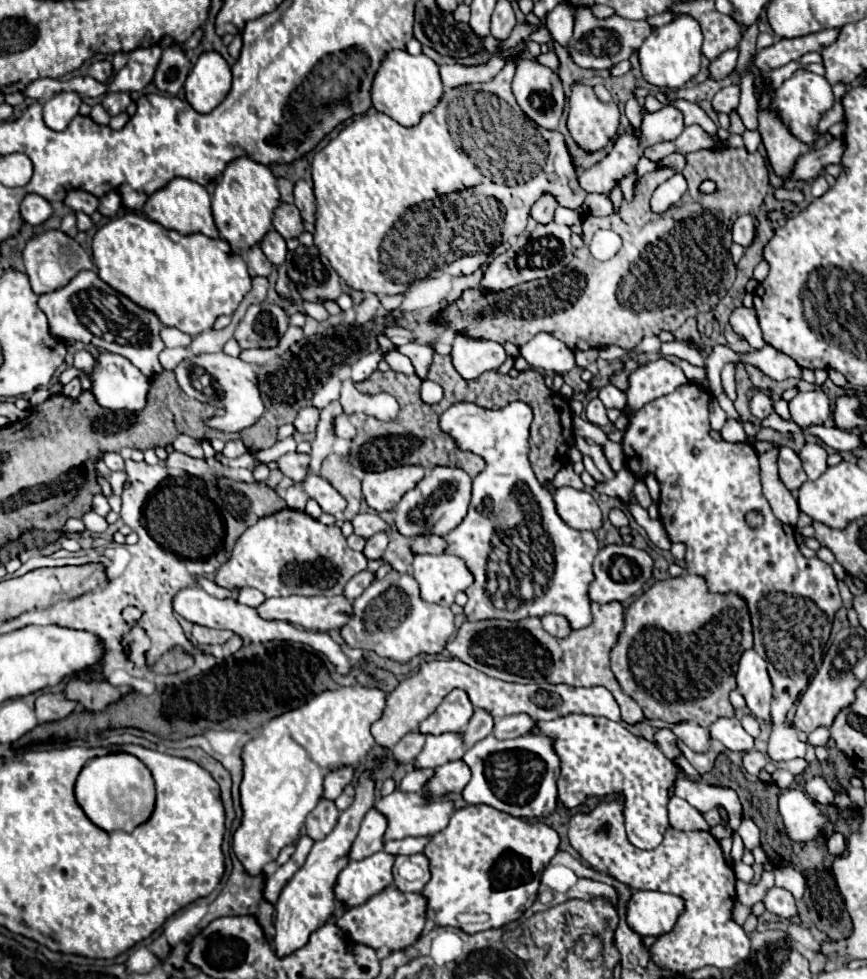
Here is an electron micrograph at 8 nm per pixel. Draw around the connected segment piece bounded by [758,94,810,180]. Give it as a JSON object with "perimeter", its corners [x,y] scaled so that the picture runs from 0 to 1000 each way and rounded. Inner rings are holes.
{"perimeter":[[[881,96],[874,102],[874,108],[877,108],[874,135],[879,139],[879,145],[881,145],[881,151],[884,151],[884,157],[886,157],[886,165],[890,170],[893,178],[897,182],[907,184],[907,182],[911,182],[911,174],[916,172],[916,165],[925,157],[930,157],[934,153],[934,149],[918,143],[909,135],[909,131],[900,125],[900,121],[884,112],[886,106],[888,106],[888,100],[890,100],[890,96]]]}

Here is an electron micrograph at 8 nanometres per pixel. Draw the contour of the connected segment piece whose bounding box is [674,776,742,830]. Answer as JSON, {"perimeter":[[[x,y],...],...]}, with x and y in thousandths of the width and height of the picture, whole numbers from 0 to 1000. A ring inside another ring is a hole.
{"perimeter":[[[787,793],[780,797],[777,811],[782,815],[789,815],[794,821],[798,821],[805,829],[817,829],[826,823],[835,823],[842,834],[842,844],[851,848],[856,838],[856,823],[847,807],[830,805],[830,803],[817,803],[807,797],[798,797],[794,793]]]}

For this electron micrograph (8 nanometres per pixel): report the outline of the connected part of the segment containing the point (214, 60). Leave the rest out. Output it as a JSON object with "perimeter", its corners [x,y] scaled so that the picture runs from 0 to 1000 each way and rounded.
{"perimeter":[[[235,53],[215,80],[212,96],[224,112],[240,116],[261,100],[265,86],[268,76],[261,61],[251,53]]]}

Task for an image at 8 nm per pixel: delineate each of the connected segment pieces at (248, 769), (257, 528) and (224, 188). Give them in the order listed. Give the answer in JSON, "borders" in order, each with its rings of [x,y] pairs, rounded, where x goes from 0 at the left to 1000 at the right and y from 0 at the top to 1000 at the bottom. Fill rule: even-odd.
{"borders":[[[[415,699],[378,705],[348,723],[307,737],[302,750],[279,764],[279,840],[270,850],[268,868],[284,893],[302,893],[304,883],[316,880],[328,864],[341,860],[353,834],[371,815],[371,797],[378,789],[411,780],[431,764],[427,742],[441,731],[443,717],[441,705]]],[[[323,521],[298,531],[275,550],[268,570],[254,578],[247,592],[258,601],[291,599],[307,609],[385,609],[394,607],[399,594],[422,580],[418,564],[401,560],[390,537],[374,537],[351,523]]],[[[275,161],[263,168],[245,198],[245,219],[254,243],[265,249],[268,259],[279,259],[281,255],[288,255],[288,251],[302,247],[307,237],[314,235],[314,223],[321,208],[323,196],[318,192],[318,182],[309,170],[291,165],[288,161]]]]}

